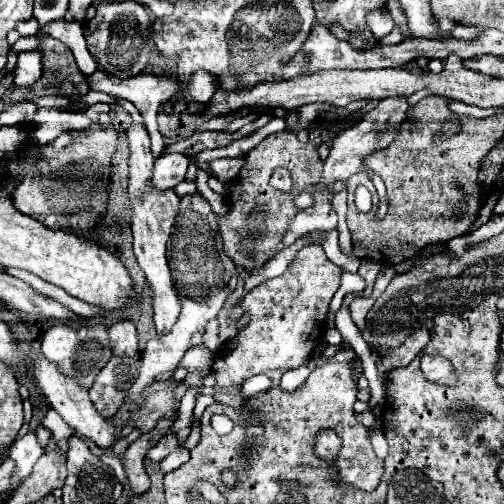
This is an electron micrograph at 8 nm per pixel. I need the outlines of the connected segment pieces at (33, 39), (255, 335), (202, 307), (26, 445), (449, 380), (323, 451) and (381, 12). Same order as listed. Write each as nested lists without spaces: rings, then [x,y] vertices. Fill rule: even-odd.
[[[33,35],[28,37],[21,37],[14,45],[10,48],[17,53],[23,51],[29,51],[35,49],[39,44],[39,35]]]
[[[306,246],[296,254],[294,262],[282,276],[252,288],[242,298],[242,314],[250,316],[248,324],[214,354],[212,374],[218,388],[218,394],[214,396],[216,402],[240,408],[244,398],[238,396],[238,390],[246,378],[266,374],[272,380],[272,386],[278,386],[286,370],[306,362],[324,336],[328,304],[338,286],[340,268],[326,258],[322,246]]]
[[[226,290],[220,292],[220,296],[214,296],[212,300],[204,300],[204,302],[196,302],[196,300],[190,300],[190,298],[184,298],[182,300],[182,314],[178,316],[178,322],[172,326],[170,332],[166,334],[158,334],[156,338],[152,338],[146,348],[144,348],[144,354],[142,354],[142,364],[140,364],[140,372],[138,372],[138,378],[136,382],[132,384],[132,388],[128,390],[128,398],[134,400],[134,404],[142,406],[144,404],[144,388],[154,384],[156,382],[156,376],[160,376],[162,372],[168,372],[168,370],[174,370],[178,366],[178,362],[184,358],[186,350],[190,348],[190,340],[194,334],[198,332],[204,332],[206,324],[218,316],[218,312],[222,310],[224,306],[224,300],[226,300]]]
[[[28,430],[22,438],[18,438],[10,448],[10,458],[16,462],[16,476],[12,480],[16,480],[16,484],[20,480],[24,480],[32,472],[32,466],[36,464],[36,460],[42,454],[44,454],[44,450],[42,450],[34,430]]]
[[[422,354],[420,356],[420,368],[422,368],[422,374],[428,382],[434,382],[434,384],[446,386],[446,388],[452,388],[456,384],[456,370],[442,356]]]
[[[322,432],[316,438],[316,454],[327,462],[332,463],[338,450],[340,450],[340,438],[334,432]]]
[[[378,8],[378,10],[370,10],[366,14],[366,24],[372,30],[372,34],[376,36],[376,40],[384,38],[388,32],[392,32],[394,28],[394,20],[390,16],[390,12],[386,8]]]

